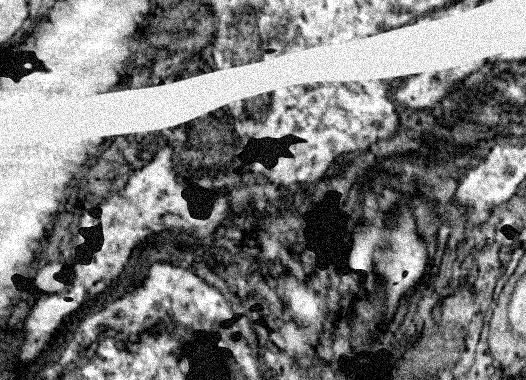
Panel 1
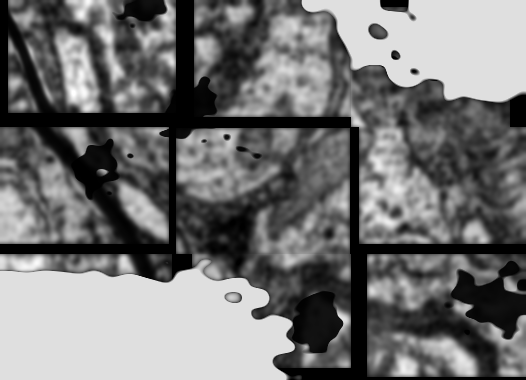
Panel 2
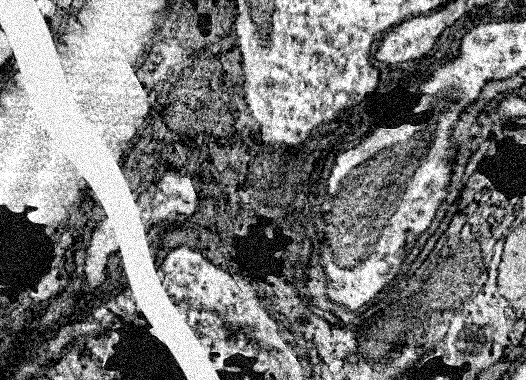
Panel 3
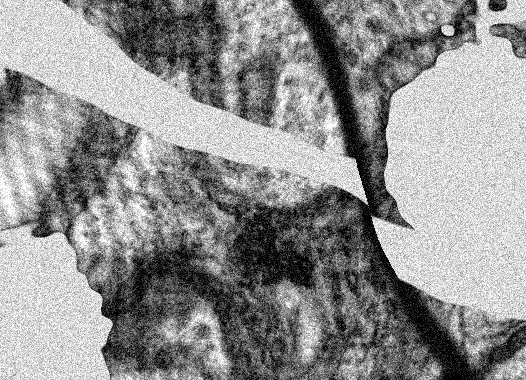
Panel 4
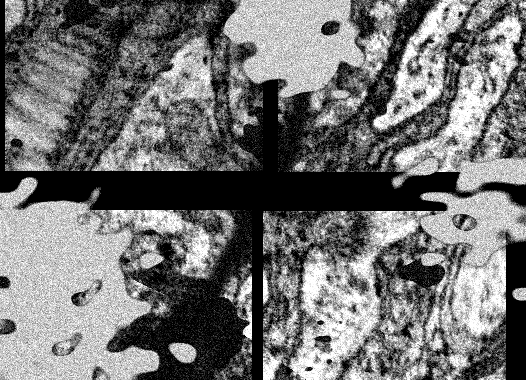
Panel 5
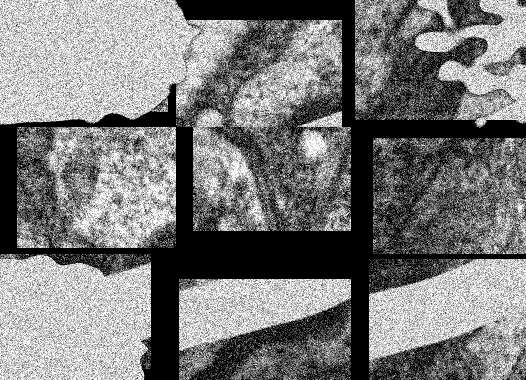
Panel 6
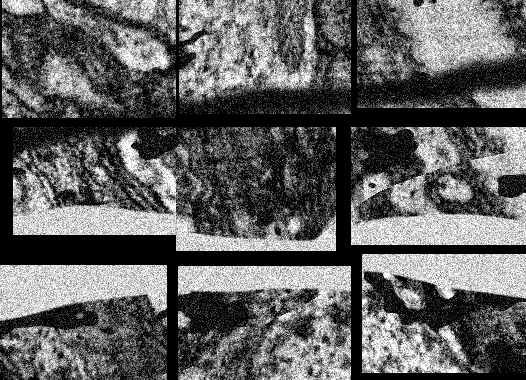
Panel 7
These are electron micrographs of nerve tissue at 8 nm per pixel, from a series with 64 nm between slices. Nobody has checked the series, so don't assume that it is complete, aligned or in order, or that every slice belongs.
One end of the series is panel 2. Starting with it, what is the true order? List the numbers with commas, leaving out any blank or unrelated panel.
2, 5, 4, 6, 1, 7, 3

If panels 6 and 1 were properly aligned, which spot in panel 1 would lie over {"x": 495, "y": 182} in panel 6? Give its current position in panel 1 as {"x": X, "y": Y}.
{"x": 457, "y": 324}

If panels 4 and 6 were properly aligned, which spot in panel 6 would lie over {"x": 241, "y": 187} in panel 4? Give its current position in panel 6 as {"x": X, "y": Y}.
{"x": 82, "y": 234}

